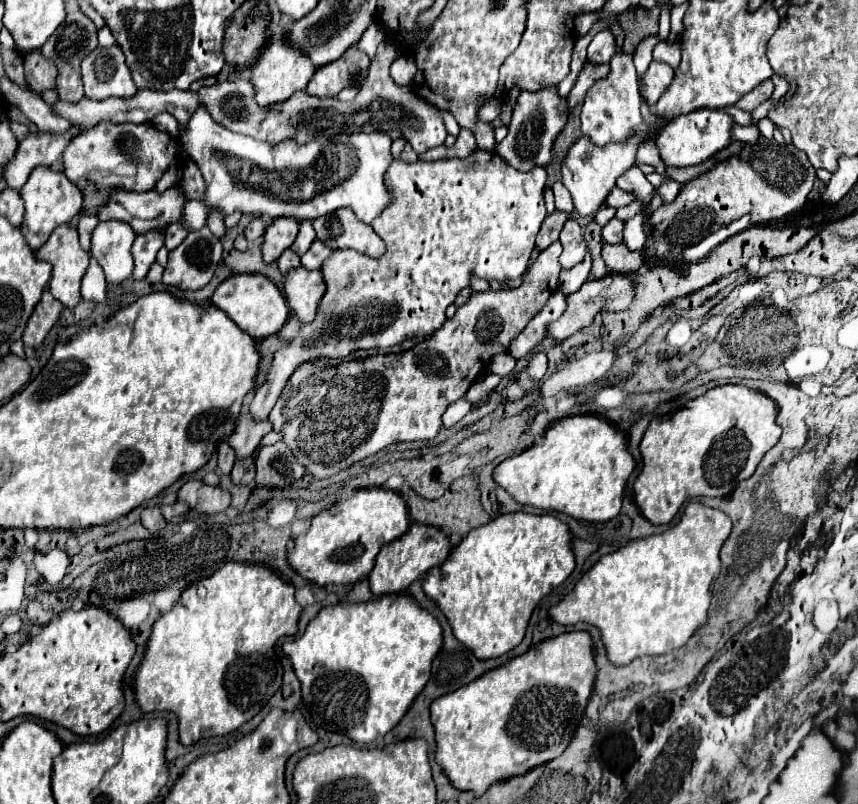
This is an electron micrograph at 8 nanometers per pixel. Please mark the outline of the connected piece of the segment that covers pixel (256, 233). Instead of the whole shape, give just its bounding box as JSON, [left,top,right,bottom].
[246,216,266,240]

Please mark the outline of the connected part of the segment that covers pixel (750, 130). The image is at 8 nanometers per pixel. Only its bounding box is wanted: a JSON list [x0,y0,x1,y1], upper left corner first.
[730,124,758,144]

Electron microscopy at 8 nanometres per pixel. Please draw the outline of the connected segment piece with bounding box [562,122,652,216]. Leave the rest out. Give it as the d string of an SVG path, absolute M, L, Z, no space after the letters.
M648 122L638 124L632 134L624 142L610 142L604 148L596 146L588 136L578 138L570 148L562 162L562 182L570 190L574 200L574 210L580 216L594 214L606 200L608 192L616 186L616 180L636 164L636 152L642 142L646 142L652 134L652 128Z

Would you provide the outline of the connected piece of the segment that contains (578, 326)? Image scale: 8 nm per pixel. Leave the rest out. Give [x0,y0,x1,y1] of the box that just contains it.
[546,274,632,340]

